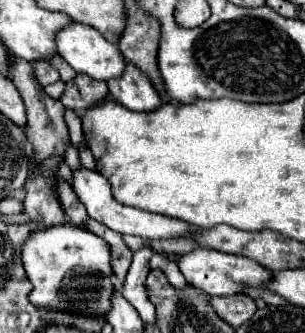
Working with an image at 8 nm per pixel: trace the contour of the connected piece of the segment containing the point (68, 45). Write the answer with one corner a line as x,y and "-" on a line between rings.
70,22
68,26
64,26
62,30
56,32
56,52
76,70
76,72
84,72
96,80
110,80
122,74
124,68
124,56
118,50
118,46
110,44
98,30
80,24
80,22

